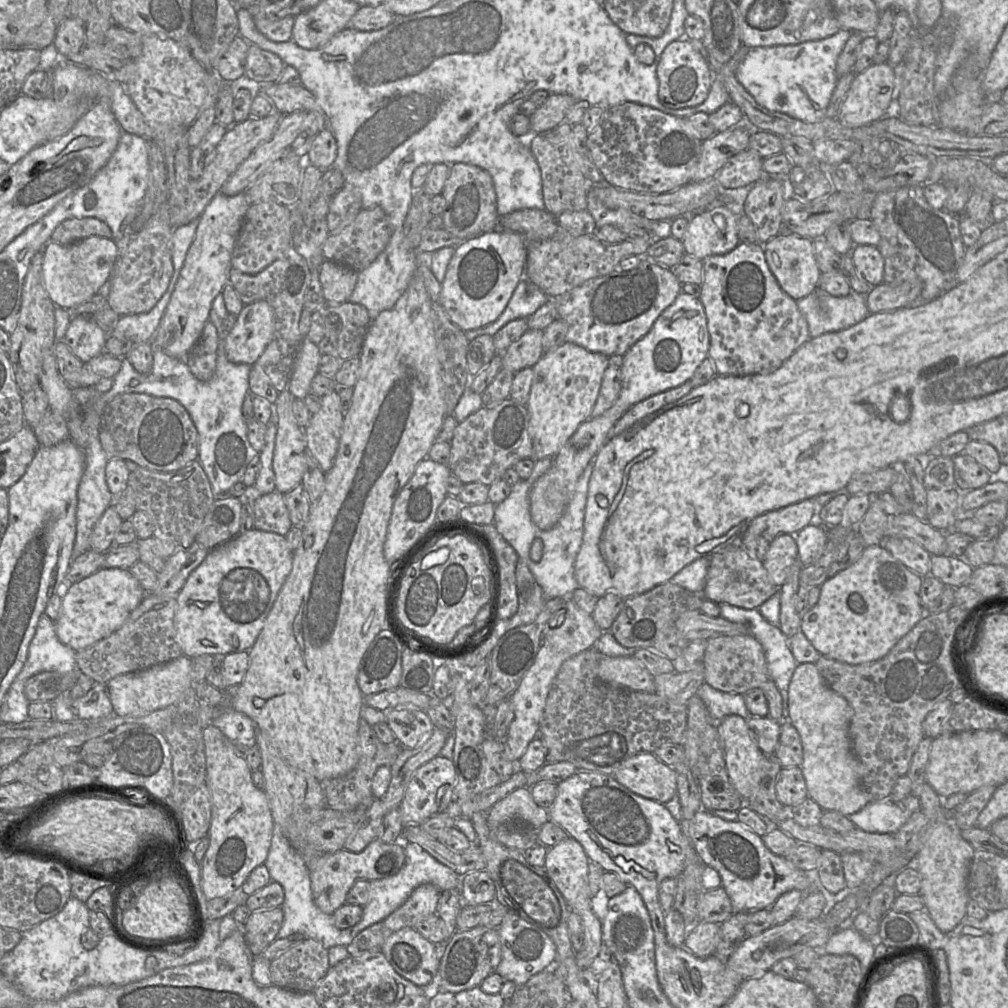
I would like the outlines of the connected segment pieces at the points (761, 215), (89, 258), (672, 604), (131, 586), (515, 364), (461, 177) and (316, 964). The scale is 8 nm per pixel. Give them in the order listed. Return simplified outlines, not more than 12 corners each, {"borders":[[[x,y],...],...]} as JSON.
{"borders":[[[788,175],[753,184],[744,211],[758,244],[778,234]],[[112,238],[43,249],[43,280],[64,309],[88,301],[118,259]],[[668,581],[625,599],[610,632],[673,661],[676,628],[703,599]],[[128,569],[67,585],[57,637],[82,650],[121,627],[146,595]],[[529,329],[501,354],[517,373],[545,353],[543,330]],[[451,164],[444,229],[462,242],[499,229],[486,170]],[[305,938],[270,962],[279,988],[312,992],[328,949]]]}

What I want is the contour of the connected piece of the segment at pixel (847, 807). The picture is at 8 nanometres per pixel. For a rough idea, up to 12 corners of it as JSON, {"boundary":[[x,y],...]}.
{"boundary":[[798,664],[788,721],[808,797],[849,816],[869,803],[852,707]]}

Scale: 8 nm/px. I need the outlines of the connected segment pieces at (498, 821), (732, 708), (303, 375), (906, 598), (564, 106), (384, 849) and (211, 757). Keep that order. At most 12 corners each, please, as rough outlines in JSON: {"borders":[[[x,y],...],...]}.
{"borders":[[[518,788],[488,811],[490,828],[519,819],[535,830],[549,820],[530,789]],[[704,682],[696,695],[711,721],[749,714],[742,694],[719,691]],[[304,338],[289,382],[295,398],[310,393],[319,373],[319,348]],[[866,546],[801,631],[822,656],[878,660],[924,616],[922,576]],[[551,94],[529,117],[531,135],[564,122],[578,101]],[[373,840],[361,852],[308,862],[316,906],[332,915],[358,880],[393,876],[405,848]],[[203,728],[211,794],[201,888],[239,888],[271,846],[274,820],[246,759]]]}

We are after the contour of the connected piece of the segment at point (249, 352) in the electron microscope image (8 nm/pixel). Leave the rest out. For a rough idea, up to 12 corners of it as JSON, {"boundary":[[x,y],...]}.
{"boundary":[[244,305],[224,339],[227,359],[253,366],[272,340],[275,314]]}

